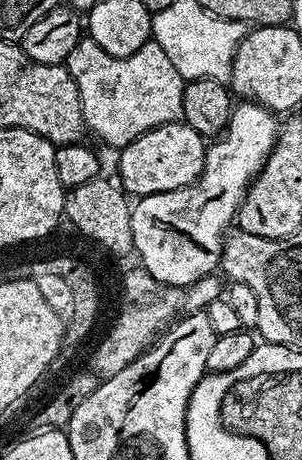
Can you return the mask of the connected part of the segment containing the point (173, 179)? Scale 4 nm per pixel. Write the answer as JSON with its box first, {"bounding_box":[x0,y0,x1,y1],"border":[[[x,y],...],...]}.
{"bounding_box":[118,121,207,198],"border":[[[173,121],[167,125],[156,127],[144,135],[140,135],[132,143],[121,146],[118,157],[118,177],[123,190],[135,198],[147,197],[153,193],[163,193],[179,189],[197,181],[202,173],[202,164],[206,162],[207,142],[192,127],[188,127],[182,121]]]}

